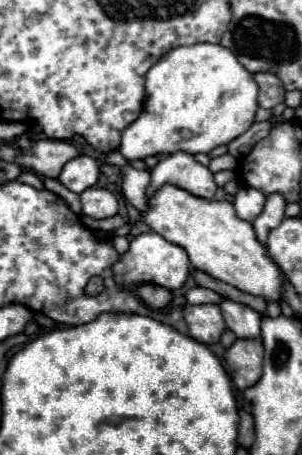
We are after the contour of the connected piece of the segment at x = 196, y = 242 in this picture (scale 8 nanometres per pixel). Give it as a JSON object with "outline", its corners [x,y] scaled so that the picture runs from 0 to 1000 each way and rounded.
{"outline":[[[543,407],[503,437],[490,437],[497,464],[477,468],[477,490],[556,525],[576,538],[616,547],[636,587],[682,596],[709,613],[728,613],[821,648],[874,653],[881,662],[934,662],[940,600],[914,574],[881,556],[881,543],[854,530],[834,490],[781,477],[768,446],[689,442],[642,433],[576,407]]]}

